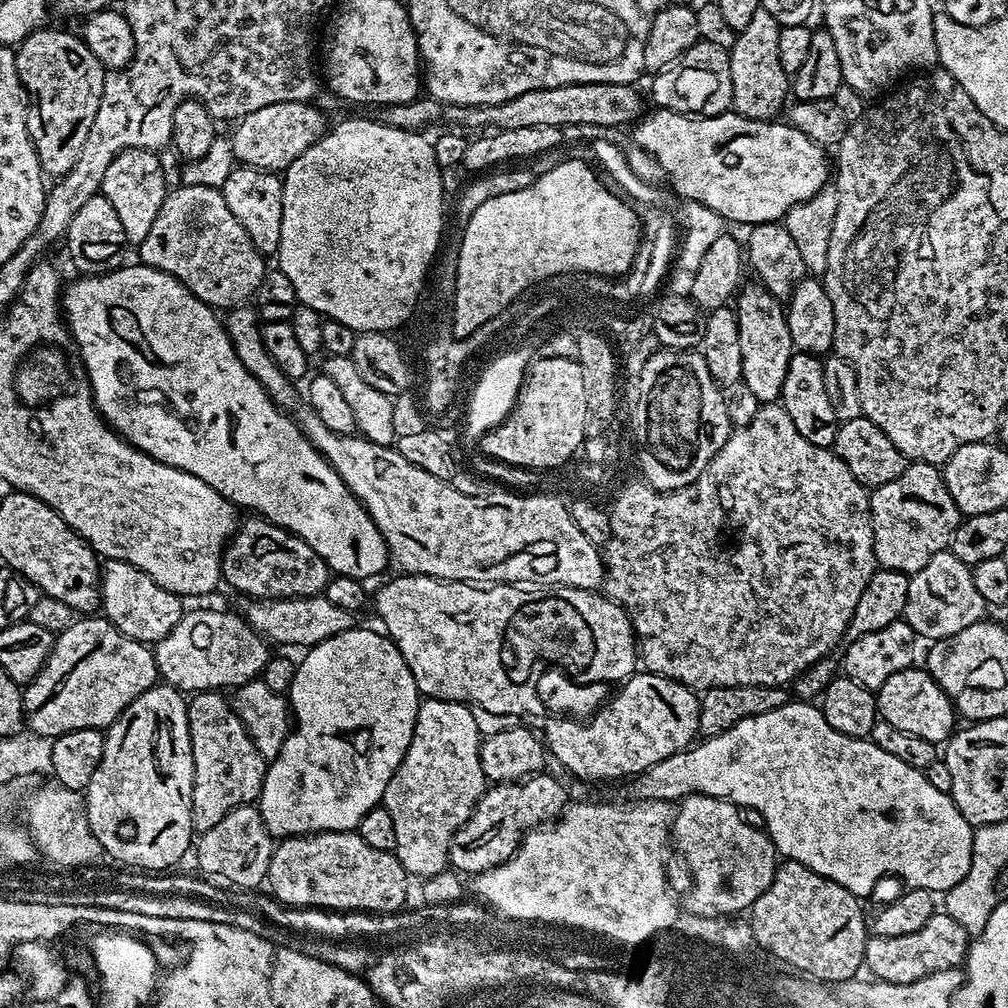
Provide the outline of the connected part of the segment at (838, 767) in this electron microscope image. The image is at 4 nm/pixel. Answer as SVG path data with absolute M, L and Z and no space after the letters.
M789 702L783 704L778 710L770 710L770 714L742 718L742 722L738 722L738 726L730 726L730 730L726 730L722 734L701 739L685 748L683 752L670 754L670 758L662 758L662 762L654 762L654 766L650 766L631 781L632 792L636 795L633 797L637 801L666 800L676 802L686 796L713 796L728 800L739 809L753 808L758 810L758 814L762 814L764 819L764 828L768 837L772 839L772 845L775 846L777 853L784 860L797 860L802 866L838 882L838 886L850 890L850 894L861 898L867 898L875 890L876 883L883 876L901 876L908 888L926 889L931 889L932 884L940 884L943 880L955 882L962 879L966 870L970 870L974 828L973 825L966 822L966 818L962 818L962 814L956 809L951 795L937 790L935 786L930 786L930 782L926 782L921 769L906 766L906 762L901 762L898 758L886 754L886 750L878 750L878 746L874 746L871 739L847 736L834 730L834 726L830 726L826 722L823 711L817 705L815 708L814 705L815 703L812 702Z

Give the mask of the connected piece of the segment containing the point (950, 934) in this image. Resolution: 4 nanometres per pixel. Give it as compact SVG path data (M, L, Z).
M936 910L930 922L922 930L914 930L914 934L902 934L898 938L869 935L864 944L864 968L872 971L877 981L912 983L938 971L960 968L965 963L969 943L968 932L943 910Z

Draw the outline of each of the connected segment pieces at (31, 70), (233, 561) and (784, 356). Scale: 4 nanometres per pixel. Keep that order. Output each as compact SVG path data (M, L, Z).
M51 26L38 28L30 33L26 39L20 41L15 54L20 86L30 101L27 105L26 126L38 154L38 162L45 177L62 177L70 170L70 166L74 166L74 162L78 162L78 154L86 143L86 134L90 134L90 126L94 126L94 114L98 114L98 102L102 102L106 69L98 62L98 58L94 58L94 54L90 54L77 33L75 36L72 32L59 32Z
M248 518L239 525L232 539L224 548L220 574L225 585L229 584L244 598L254 600L285 600L318 596L328 585L330 573L326 562L306 546L302 538L263 518Z
M759 282L751 283L745 283L734 300L738 318L738 342L742 345L740 379L743 384L750 386L754 398L758 398L761 405L766 405L781 399L780 391L786 382L786 370L790 366L794 349L785 305Z

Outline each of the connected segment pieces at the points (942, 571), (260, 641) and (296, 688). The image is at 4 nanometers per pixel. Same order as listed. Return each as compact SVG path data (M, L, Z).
M951 550L934 554L922 570L911 573L908 581L908 597L902 617L917 637L935 642L958 634L958 630L966 630L966 626L974 626L985 619L986 605L982 594L978 594L974 586L972 569L963 564Z
M200 608L197 612L185 611L183 618L154 646L156 654L156 671L159 679L175 688L181 694L197 692L214 692L217 690L235 690L257 679L266 666L270 655L269 641L258 635L243 615L232 612L215 612L212 608Z
M344 642L314 644L307 649L303 653L304 661L301 659L297 663L292 689L286 693L287 699L290 701L290 712L294 717L294 727L289 731L278 758L274 758L267 765L264 785L258 801L262 822L268 828L268 833L274 838L310 836L313 832L350 832L359 829L362 818L366 818L368 811L383 801L386 782L390 782L390 778L394 778L394 770L398 770L398 766L410 746L410 738L414 734L414 722L422 700L416 690L414 674L406 666L406 662L396 645L391 642L383 642L384 644L340 643Z

